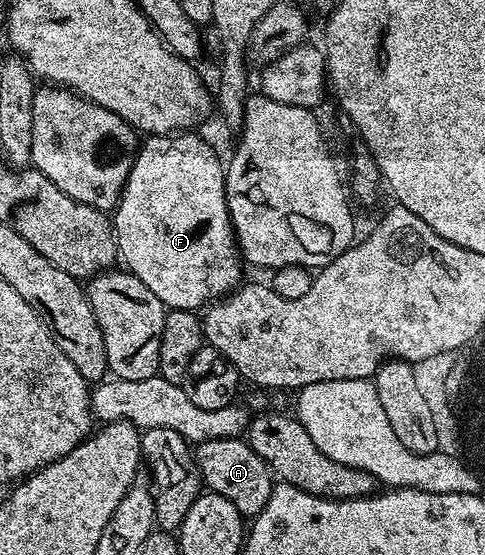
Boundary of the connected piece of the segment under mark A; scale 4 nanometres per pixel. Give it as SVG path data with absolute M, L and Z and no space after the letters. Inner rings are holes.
M237 437L199 442L193 455L194 461L198 463L198 471L202 473L205 489L232 500L242 515L256 515L262 511L264 504L268 504L268 496L272 496L276 482L270 467L251 448L249 441Z

